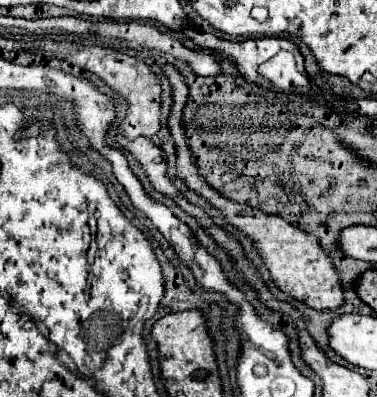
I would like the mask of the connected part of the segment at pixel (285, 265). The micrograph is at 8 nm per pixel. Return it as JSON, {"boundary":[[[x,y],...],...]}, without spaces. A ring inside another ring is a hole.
{"boundary":[[[182,134],[182,146],[178,148],[176,170],[178,170],[178,176],[188,184],[188,188],[192,188],[194,192],[202,194],[214,208],[218,208],[224,214],[224,218],[228,222],[232,222],[236,228],[240,228],[250,238],[254,238],[256,250],[262,254],[262,258],[264,258],[264,262],[266,262],[276,286],[284,294],[294,296],[300,302],[306,302],[314,310],[338,310],[340,306],[344,306],[346,298],[344,298],[344,288],[342,288],[340,274],[336,272],[336,266],[332,264],[332,258],[322,250],[320,240],[310,236],[310,234],[306,234],[306,232],[302,232],[302,230],[298,230],[296,226],[292,226],[290,222],[286,222],[280,216],[264,214],[258,208],[232,202],[230,198],[218,194],[218,190],[208,186],[208,182],[198,174],[198,168],[194,166],[194,158],[190,154],[186,134]]]}

